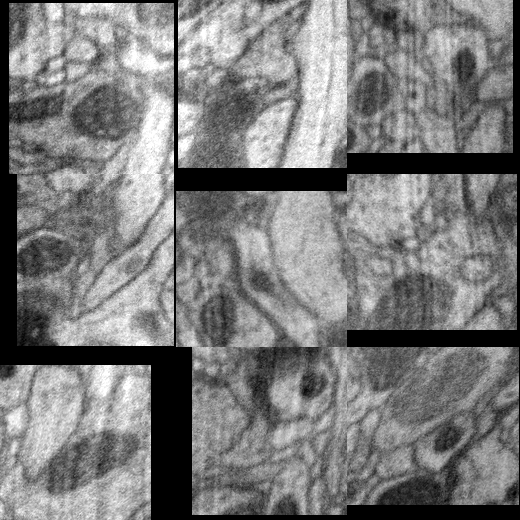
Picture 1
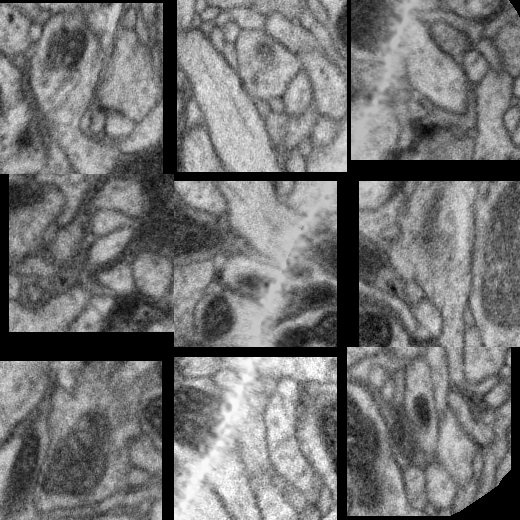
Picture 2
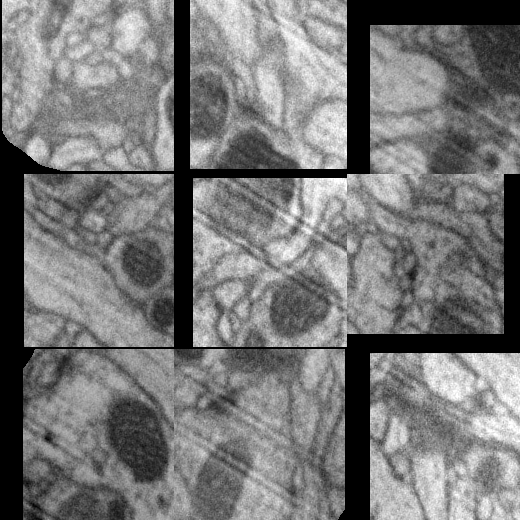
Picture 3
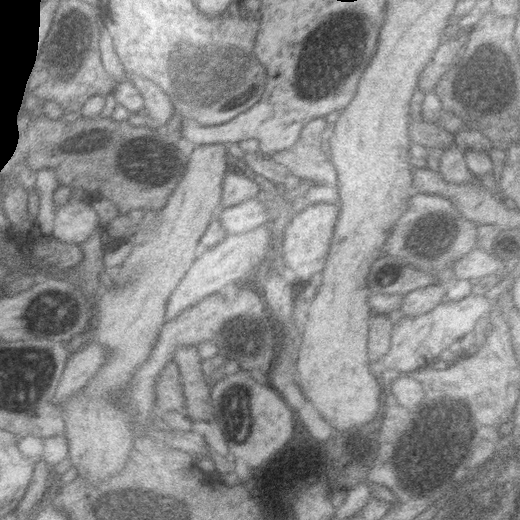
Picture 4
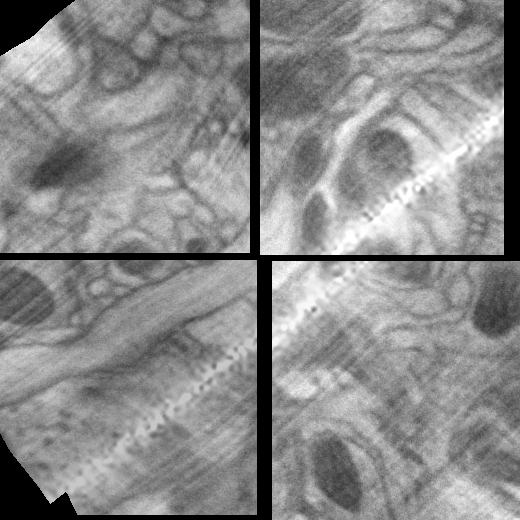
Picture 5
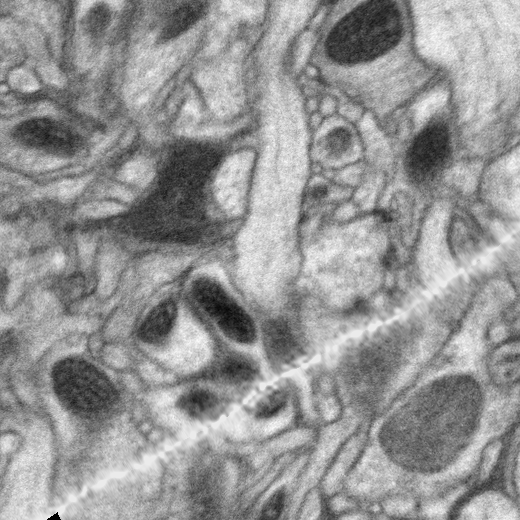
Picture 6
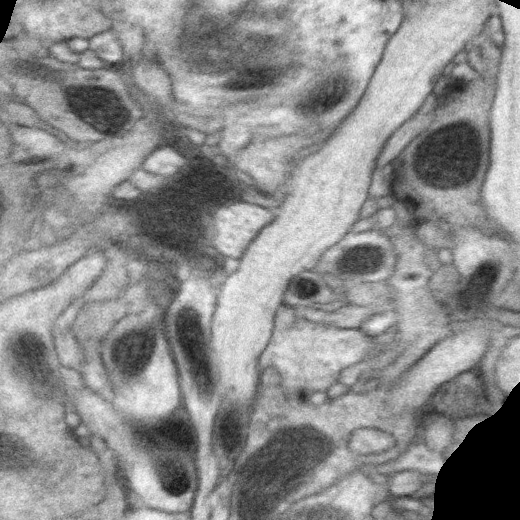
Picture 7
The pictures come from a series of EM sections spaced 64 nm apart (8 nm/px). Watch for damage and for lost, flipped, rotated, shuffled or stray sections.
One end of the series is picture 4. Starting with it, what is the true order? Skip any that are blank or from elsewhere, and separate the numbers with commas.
4, 3, 1, 7, 5, 6, 2

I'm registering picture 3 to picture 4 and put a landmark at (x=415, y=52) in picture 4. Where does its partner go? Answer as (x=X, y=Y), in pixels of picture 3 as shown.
(x=172, y=364)

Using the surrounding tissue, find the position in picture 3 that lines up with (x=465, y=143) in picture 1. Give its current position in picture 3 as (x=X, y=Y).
(x=368, y=188)

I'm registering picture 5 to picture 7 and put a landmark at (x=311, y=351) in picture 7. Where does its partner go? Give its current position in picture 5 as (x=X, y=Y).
(x=225, y=181)

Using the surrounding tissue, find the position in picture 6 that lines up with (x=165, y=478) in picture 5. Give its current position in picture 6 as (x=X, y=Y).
(x=129, y=8)

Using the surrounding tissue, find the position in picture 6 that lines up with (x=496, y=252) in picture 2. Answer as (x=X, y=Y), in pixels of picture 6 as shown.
(x=418, y=411)

